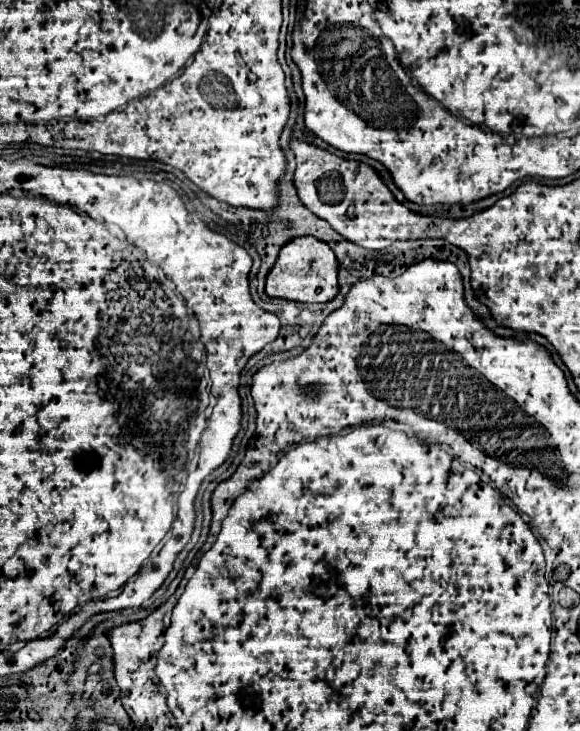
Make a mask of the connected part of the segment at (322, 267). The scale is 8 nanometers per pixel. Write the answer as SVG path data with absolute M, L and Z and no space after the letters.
M297 237L281 249L277 263L267 275L265 291L269 297L281 297L301 303L327 303L339 293L337 267L337 257L325 241L319 241L315 237Z

